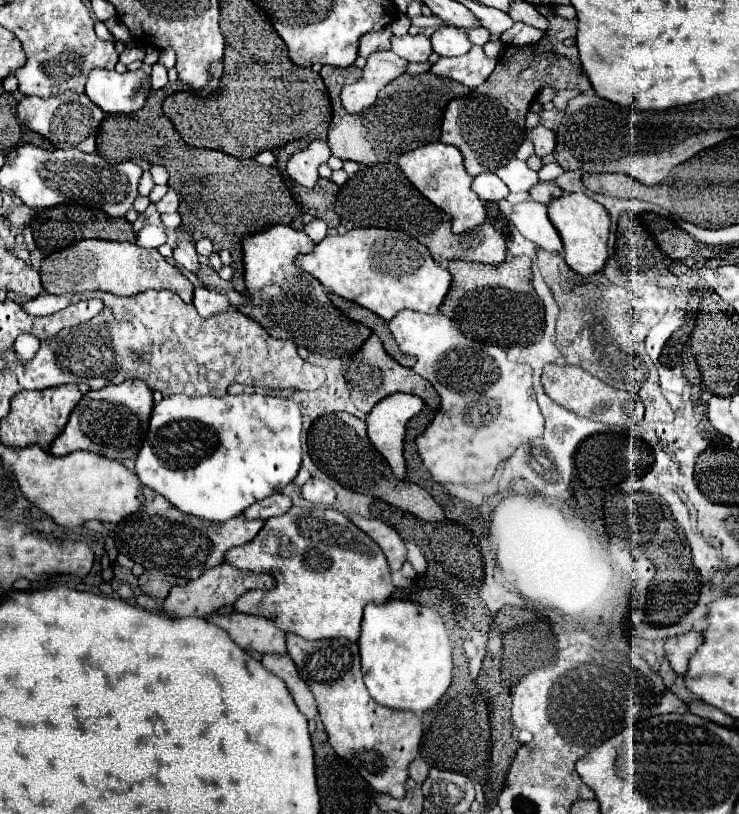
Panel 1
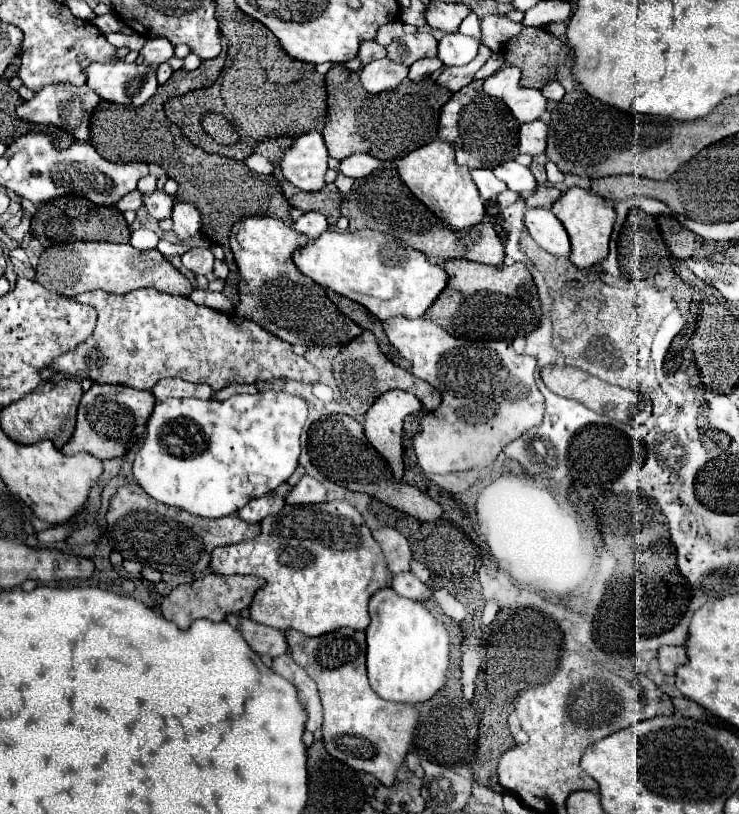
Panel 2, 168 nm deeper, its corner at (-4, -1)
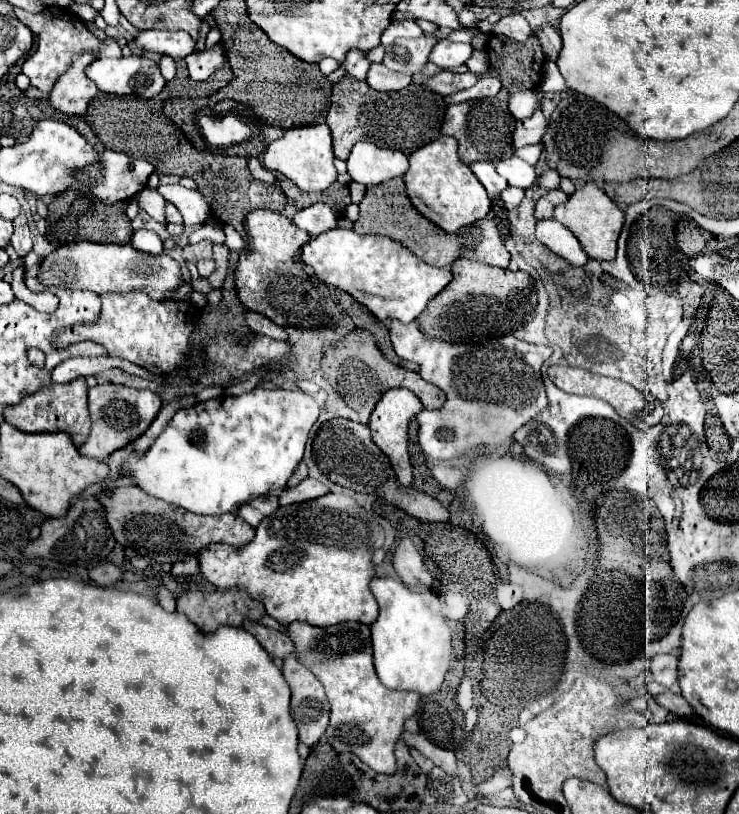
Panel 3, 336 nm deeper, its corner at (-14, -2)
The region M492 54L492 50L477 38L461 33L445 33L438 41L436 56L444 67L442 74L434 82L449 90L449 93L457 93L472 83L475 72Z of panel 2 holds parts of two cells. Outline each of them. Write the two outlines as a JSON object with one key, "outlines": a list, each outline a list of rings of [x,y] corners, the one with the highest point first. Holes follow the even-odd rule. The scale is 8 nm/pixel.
{"outlines":[[[[461,33],[447,34],[438,41],[436,58],[444,67],[457,67],[467,64],[477,56],[480,41]]],[[[480,43],[477,56],[471,62],[457,67],[443,67],[442,74],[434,80],[437,85],[449,90],[449,93],[457,93],[464,86],[470,85],[475,72],[489,60],[492,50]]]]}

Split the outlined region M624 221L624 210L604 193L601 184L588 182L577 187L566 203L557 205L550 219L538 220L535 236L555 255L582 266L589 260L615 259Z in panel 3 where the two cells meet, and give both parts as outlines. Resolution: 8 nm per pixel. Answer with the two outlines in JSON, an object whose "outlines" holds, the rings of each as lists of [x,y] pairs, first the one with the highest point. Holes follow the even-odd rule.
{"outlines":[[[[588,182],[577,187],[566,203],[555,207],[553,218],[565,225],[577,237],[589,260],[607,261],[616,257],[618,237],[624,226],[625,213],[604,193],[601,184]]],[[[553,216],[538,220],[535,236],[542,245],[555,255],[570,261],[571,265],[582,266],[589,262],[589,257],[577,237]]]]}

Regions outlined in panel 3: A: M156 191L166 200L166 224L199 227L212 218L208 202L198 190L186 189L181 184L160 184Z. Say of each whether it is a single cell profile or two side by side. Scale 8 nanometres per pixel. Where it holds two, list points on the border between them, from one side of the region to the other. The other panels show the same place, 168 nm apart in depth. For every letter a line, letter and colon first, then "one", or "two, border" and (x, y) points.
A: two, border (166, 202), (169, 201), (178, 210), (182, 223)

